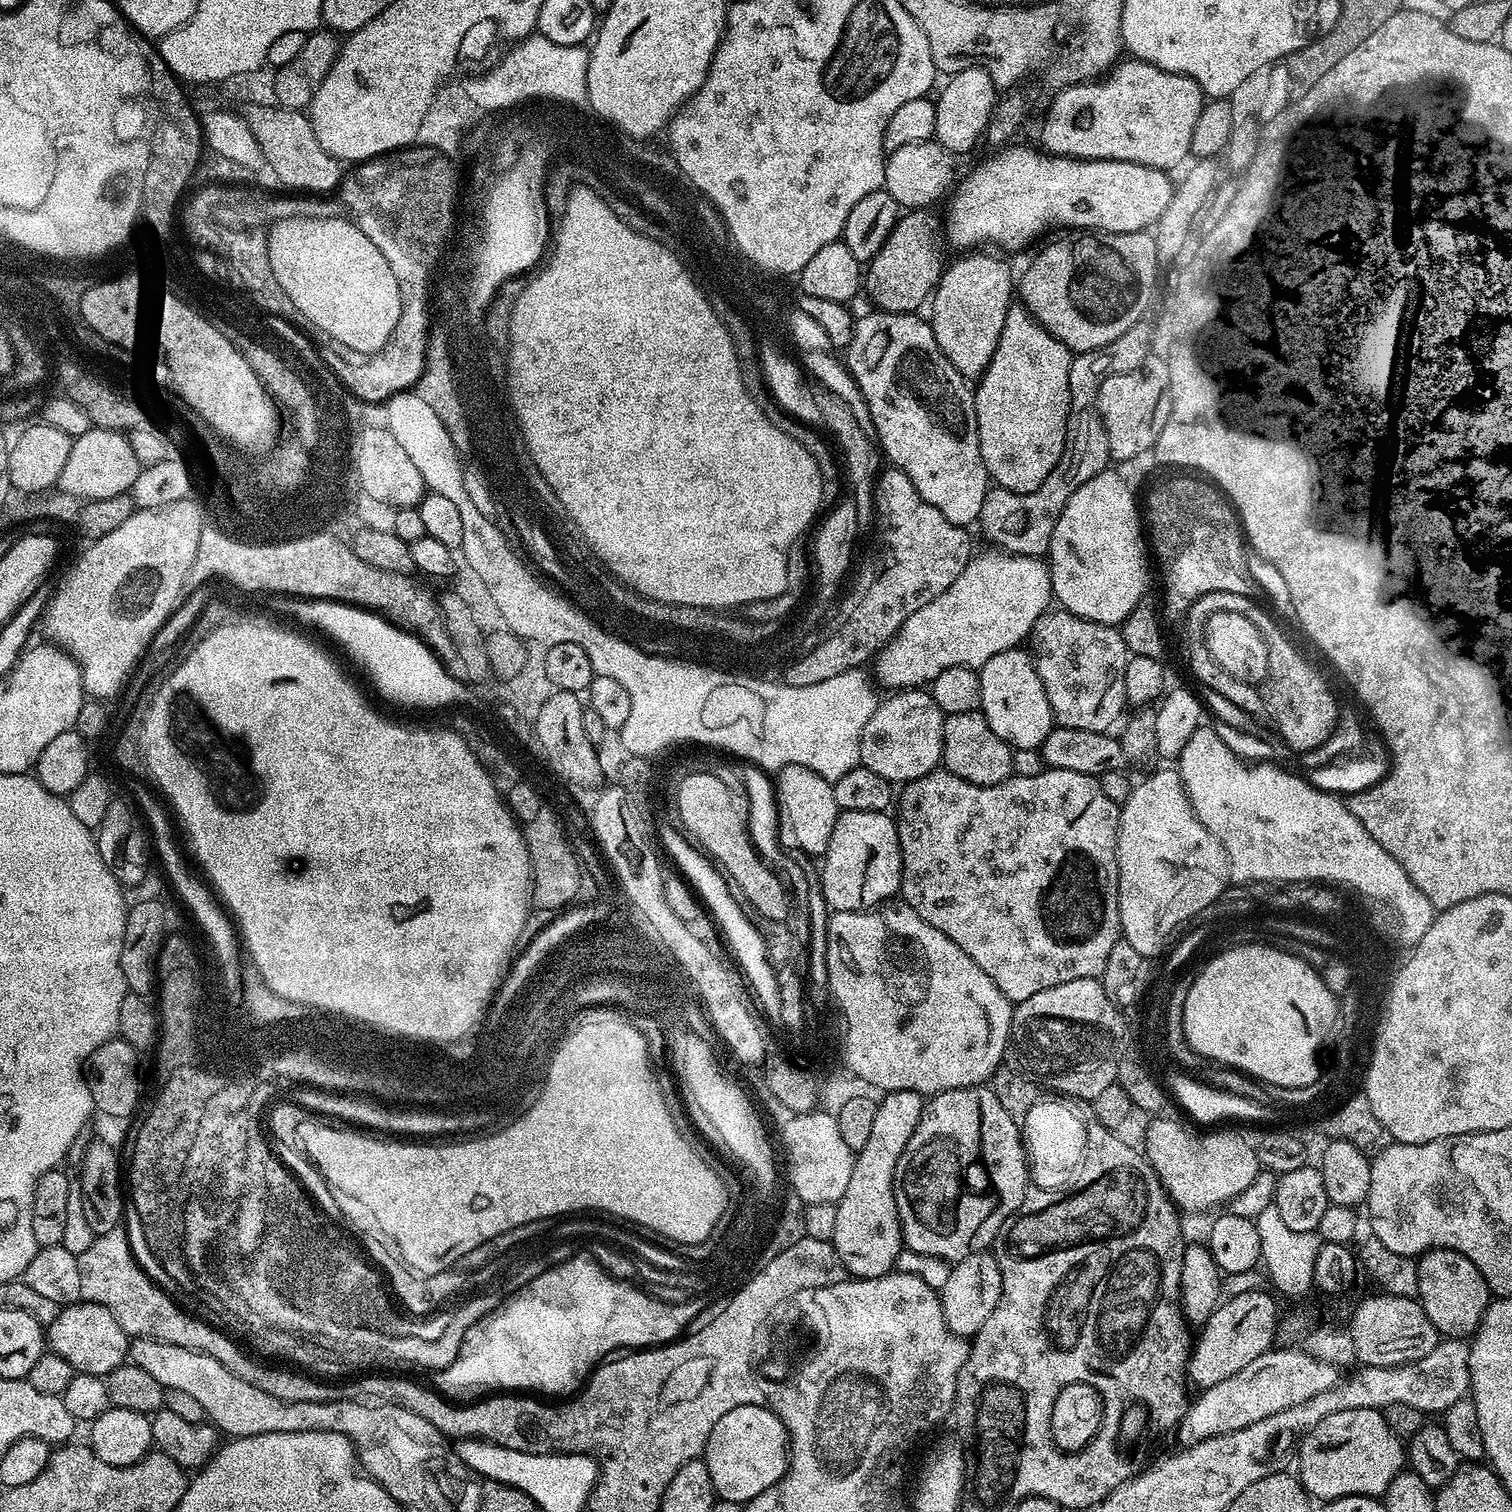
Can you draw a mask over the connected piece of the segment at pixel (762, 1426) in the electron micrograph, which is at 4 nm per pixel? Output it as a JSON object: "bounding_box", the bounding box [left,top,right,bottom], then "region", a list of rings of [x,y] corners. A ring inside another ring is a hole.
{"bounding_box":[702,1404,789,1506],"region":[[[758,1404],[735,1406],[729,1413],[723,1414],[722,1418],[718,1418],[718,1422],[714,1422],[714,1430],[710,1430],[710,1438],[704,1447],[702,1459],[717,1497],[743,1506],[749,1500],[758,1498],[762,1490],[770,1490],[770,1486],[774,1486],[782,1479],[788,1471],[789,1455],[788,1431],[780,1417],[771,1407]]]}

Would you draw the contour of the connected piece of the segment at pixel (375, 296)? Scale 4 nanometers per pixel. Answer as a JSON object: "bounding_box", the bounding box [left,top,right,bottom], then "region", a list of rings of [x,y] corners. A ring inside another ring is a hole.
{"bounding_box":[267,216,402,354],"region":[[[316,216],[292,217],[289,220],[279,220],[273,223],[267,229],[267,246],[269,252],[269,262],[273,268],[273,276],[276,279],[275,287],[282,290],[288,295],[288,300],[317,328],[320,332],[325,332],[329,341],[335,341],[337,344],[344,344],[350,351],[358,351],[361,354],[371,354],[373,352],[381,352],[391,336],[391,332],[399,324],[399,316],[402,314],[402,294],[399,293],[398,278],[394,276],[390,270],[390,263],[382,256],[382,252],[374,246],[367,238],[367,234],[363,233],[356,224],[353,224],[347,218],[338,216],[330,216],[320,219]]]}

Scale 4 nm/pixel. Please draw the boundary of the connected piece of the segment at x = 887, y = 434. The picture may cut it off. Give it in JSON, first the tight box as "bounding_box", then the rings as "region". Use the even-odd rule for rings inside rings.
{"bounding_box":[846,310,990,526],"region":[[[872,310],[869,316],[864,316],[855,321],[852,325],[852,337],[846,349],[846,367],[854,382],[860,387],[862,398],[865,399],[866,406],[869,407],[870,418],[876,427],[876,437],[879,447],[882,449],[883,455],[888,456],[895,467],[903,470],[910,478],[910,482],[914,482],[914,490],[918,490],[918,494],[922,494],[922,498],[926,502],[930,502],[930,506],[934,506],[934,510],[942,510],[942,514],[946,514],[946,518],[950,522],[961,526],[972,526],[980,519],[980,511],[982,510],[982,502],[986,498],[990,487],[990,477],[986,466],[980,457],[980,443],[978,442],[978,422],[976,421],[976,402],[974,399],[973,389],[970,387],[969,381],[958,370],[954,370],[954,366],[950,362],[950,358],[946,358],[946,354],[942,354],[942,350],[938,346],[938,338],[934,338],[934,330],[931,323],[927,319],[924,320],[920,314],[910,312],[881,312]]]}

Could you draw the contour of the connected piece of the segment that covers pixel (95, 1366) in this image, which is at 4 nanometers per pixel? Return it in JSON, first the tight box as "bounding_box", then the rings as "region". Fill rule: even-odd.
{"bounding_box":[46,1302,130,1378],"region":[[[81,1302],[61,1307],[60,1313],[46,1328],[46,1344],[57,1352],[76,1372],[107,1378],[118,1366],[126,1363],[130,1356],[130,1337],[118,1326],[114,1314],[106,1306]]]}

